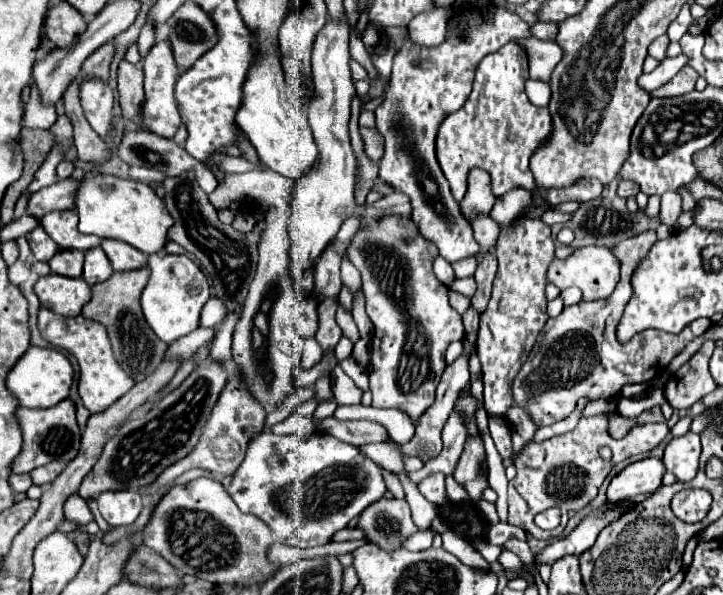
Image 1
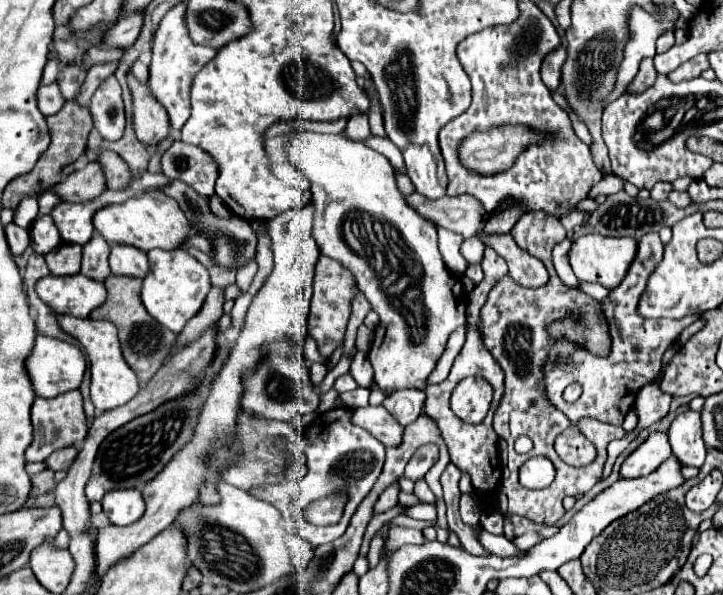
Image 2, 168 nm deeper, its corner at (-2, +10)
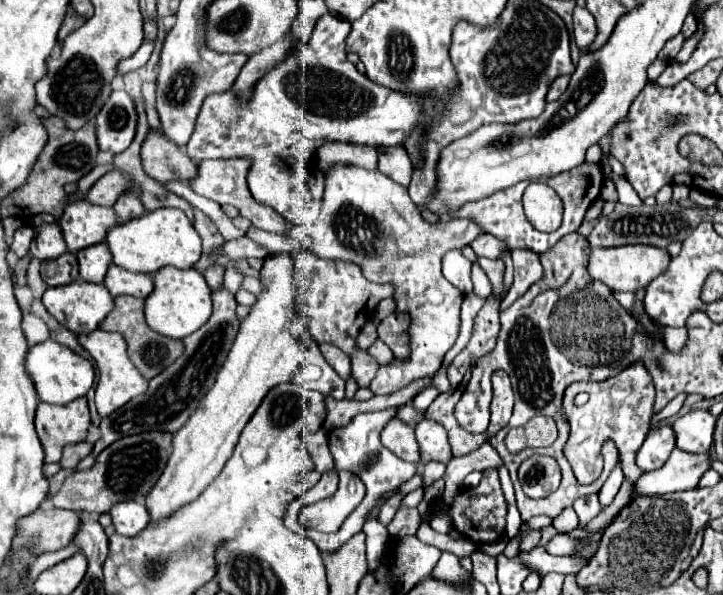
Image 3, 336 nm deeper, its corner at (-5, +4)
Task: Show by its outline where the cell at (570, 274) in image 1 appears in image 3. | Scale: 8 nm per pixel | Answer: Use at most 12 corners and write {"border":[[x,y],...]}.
{"border":[[655,246],[591,248],[587,272],[613,292],[649,286],[669,264]]}

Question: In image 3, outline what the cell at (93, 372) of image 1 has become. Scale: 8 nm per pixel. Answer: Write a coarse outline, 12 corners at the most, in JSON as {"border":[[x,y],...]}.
{"border":[[97,328],[79,344],[99,370],[95,406],[109,416],[147,392],[119,332]]}

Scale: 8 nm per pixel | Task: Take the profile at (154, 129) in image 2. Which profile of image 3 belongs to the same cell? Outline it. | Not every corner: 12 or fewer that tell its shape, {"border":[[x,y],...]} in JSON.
{"border":[[149,130],[141,146],[145,172],[157,182],[189,180],[195,162]]}

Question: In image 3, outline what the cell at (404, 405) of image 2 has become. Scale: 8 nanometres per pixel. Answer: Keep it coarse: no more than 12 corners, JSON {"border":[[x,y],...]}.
{"border":[[435,388],[423,390],[413,398],[413,408],[419,414],[437,398]]}

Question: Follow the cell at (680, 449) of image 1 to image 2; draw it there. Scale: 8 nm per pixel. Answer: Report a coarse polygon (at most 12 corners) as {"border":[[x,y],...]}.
{"border":[[680,412],[668,430],[684,466],[706,458],[700,412]]}

